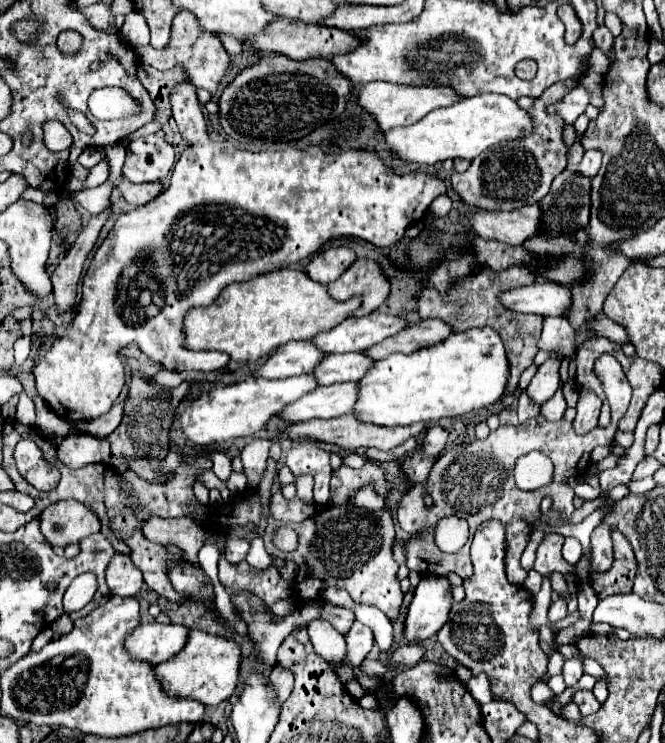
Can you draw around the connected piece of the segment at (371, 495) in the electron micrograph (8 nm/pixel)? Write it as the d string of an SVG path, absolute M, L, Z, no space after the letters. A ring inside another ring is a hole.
M366 484L366 486L362 486L362 488L356 492L354 504L356 504L358 508L368 508L370 512L376 512L376 510L380 510L380 508L386 504L386 500L384 500L382 496L378 496L378 492L376 492L374 486Z

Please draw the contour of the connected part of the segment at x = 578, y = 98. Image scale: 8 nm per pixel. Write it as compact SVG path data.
M579 84L565 96L562 102L550 105L547 110L560 114L566 123L573 124L579 115L585 112L589 100L590 94Z

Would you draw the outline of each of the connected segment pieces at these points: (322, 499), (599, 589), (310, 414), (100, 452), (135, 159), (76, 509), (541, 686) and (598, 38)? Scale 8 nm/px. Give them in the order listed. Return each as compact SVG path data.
M296 442L294 448L286 456L288 468L294 472L294 476L300 474L312 474L314 476L314 504L326 506L328 504L328 486L330 486L330 452L322 450L316 442Z
M616 530L612 532L612 542L614 542L614 566L604 574L590 576L590 584L596 590L598 598L632 592L632 584L636 576L634 552L628 540Z
M346 382L346 384L332 384L332 386L320 386L314 392L308 392L308 396L302 396L302 400L294 400L294 404L286 404L282 412L278 412L276 418L280 418L286 424L294 422L306 422L314 418L334 418L344 416L352 412L358 398L358 384Z
M90 434L69 435L58 446L56 458L72 470L94 462L110 462L110 442Z
M154 134L136 138L126 148L122 174L130 182L158 182L174 168L174 148Z
M60 500L42 512L40 530L52 546L64 548L100 532L100 520L78 500Z
M546 682L534 684L534 688L532 688L532 700L538 702L538 704L546 704L552 712L562 712L562 704L554 702L552 698L554 698L554 692L548 688Z
M600 26L592 38L594 38L596 48L600 48L608 56L608 52L612 50L612 44L614 44L614 36L610 36L610 30L606 26Z

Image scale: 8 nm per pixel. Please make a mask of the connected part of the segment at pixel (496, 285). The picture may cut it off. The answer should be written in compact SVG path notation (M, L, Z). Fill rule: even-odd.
M512 266L512 268L502 270L502 272L494 272L490 268L484 268L482 272L472 274L472 276L464 278L462 282L458 282L448 292L448 296L440 296L434 288L424 288L424 292L418 300L418 314L420 314L420 320L426 320L426 318L446 320L446 324L450 324L452 332L464 332L468 328L486 328L486 326L494 328L500 334L502 344L506 344L506 356L510 360L510 380L506 386L506 396L508 396L508 394L516 392L520 374L532 364L532 360L538 352L536 342L538 342L538 336L542 332L542 316L518 314L518 312L506 310L498 302L498 296L510 288L528 286L536 280L538 280L538 276L534 274L534 270L524 268L524 266Z

